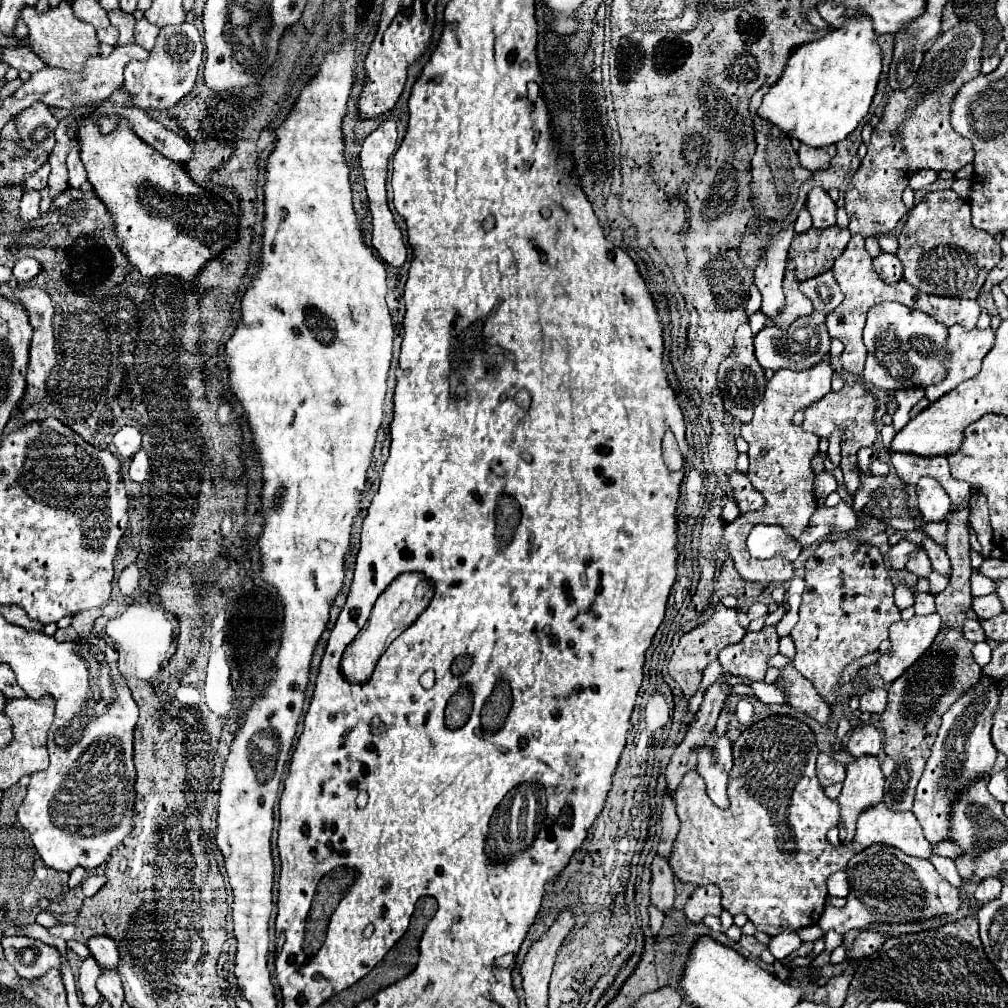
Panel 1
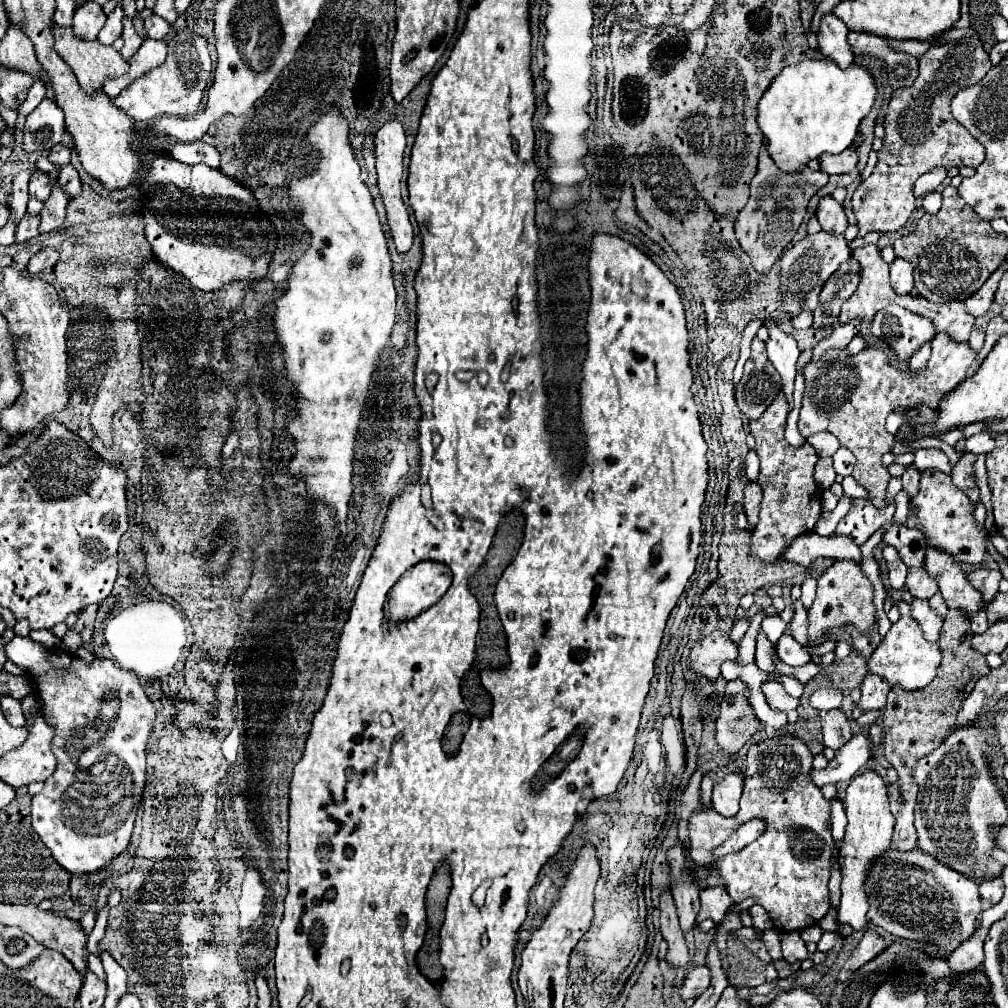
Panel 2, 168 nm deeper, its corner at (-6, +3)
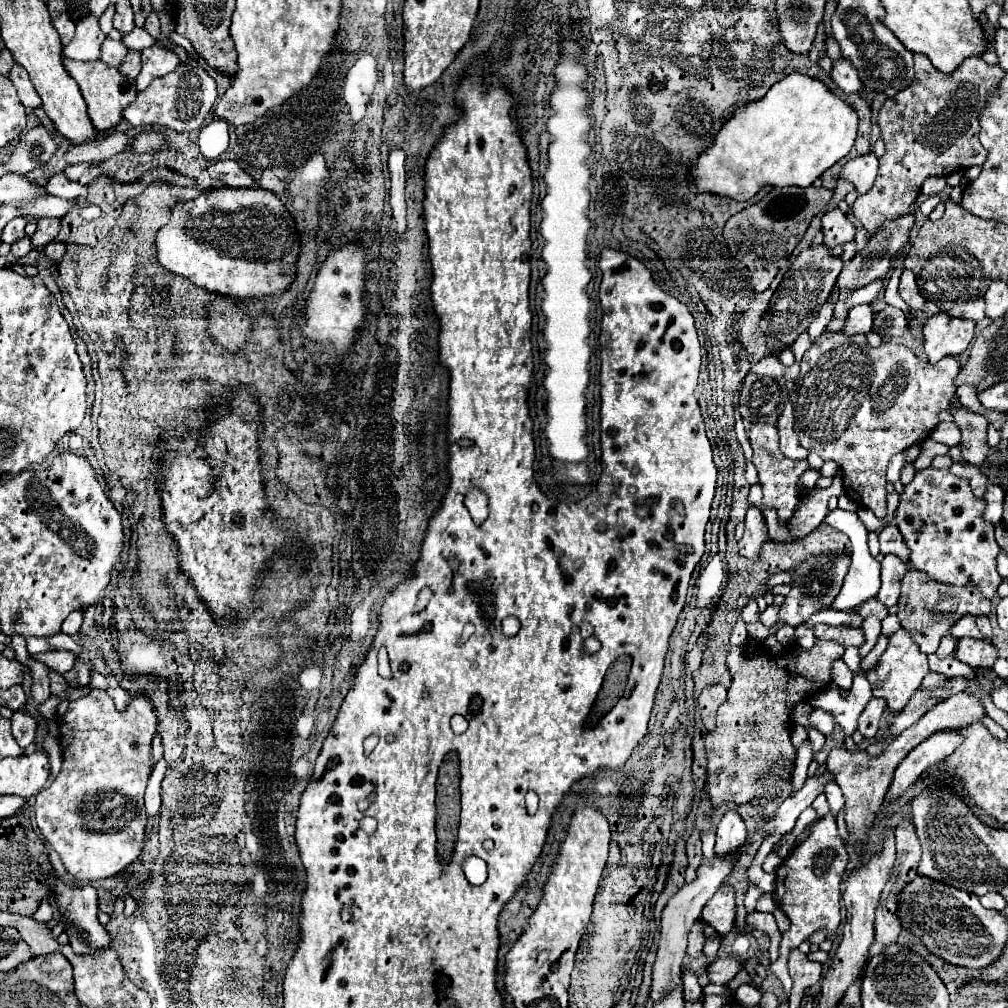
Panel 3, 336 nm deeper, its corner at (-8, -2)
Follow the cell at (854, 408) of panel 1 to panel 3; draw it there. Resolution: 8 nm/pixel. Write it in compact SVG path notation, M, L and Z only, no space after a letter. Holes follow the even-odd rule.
M823 330L815 344L805 352L799 366L801 372L793 380L791 392L799 444L807 452L817 452L823 460L837 462L843 474L845 494L863 508L869 508L877 518L885 518L887 462L893 454L919 444L919 440L925 440L939 424L939 412L949 408L949 402L955 394L953 380L961 368L959 360L955 356L947 356L937 364L931 364L927 360L919 360L909 348L897 342L887 342L879 348L873 348L867 344L865 334Z

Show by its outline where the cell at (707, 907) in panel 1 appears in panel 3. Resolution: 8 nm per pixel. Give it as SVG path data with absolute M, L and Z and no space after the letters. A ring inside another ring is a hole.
M729 884L719 886L717 894L707 902L703 910L703 918L719 932L727 934L735 922L735 888Z

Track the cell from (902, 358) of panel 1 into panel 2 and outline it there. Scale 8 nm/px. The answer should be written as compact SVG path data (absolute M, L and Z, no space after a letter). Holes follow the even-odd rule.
M891 303L875 315L871 333L893 349L899 363L905 363L925 343L931 343L937 331L929 319Z

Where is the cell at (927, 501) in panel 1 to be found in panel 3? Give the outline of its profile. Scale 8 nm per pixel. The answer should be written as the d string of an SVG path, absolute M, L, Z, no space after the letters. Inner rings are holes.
M933 466L917 470L913 480L903 488L899 494L899 508L895 512L897 528L909 548L909 564L913 570L919 570L927 574L935 582L953 584L953 586L975 586L981 590L981 594L991 600L997 594L997 586L1001 584L1001 576L997 574L997 554L999 544L993 536L993 524L985 520L985 498L977 498L969 486L967 478L955 476L949 468L937 470Z

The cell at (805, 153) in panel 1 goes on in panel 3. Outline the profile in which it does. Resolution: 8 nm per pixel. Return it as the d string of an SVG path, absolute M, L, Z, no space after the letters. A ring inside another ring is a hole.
M869 152L865 156L849 160L843 166L841 176L847 178L857 188L857 194L865 194L873 186L873 180L877 176L877 166L879 166L877 156L873 152Z

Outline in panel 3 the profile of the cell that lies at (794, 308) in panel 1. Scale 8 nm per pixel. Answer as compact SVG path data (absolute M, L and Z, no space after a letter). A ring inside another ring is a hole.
M803 332L803 334L797 338L797 342L791 346L791 352L795 354L795 360L797 360L797 362L803 358L803 354L809 350L811 344L813 344L813 342L811 342L811 338L809 338L807 332Z

